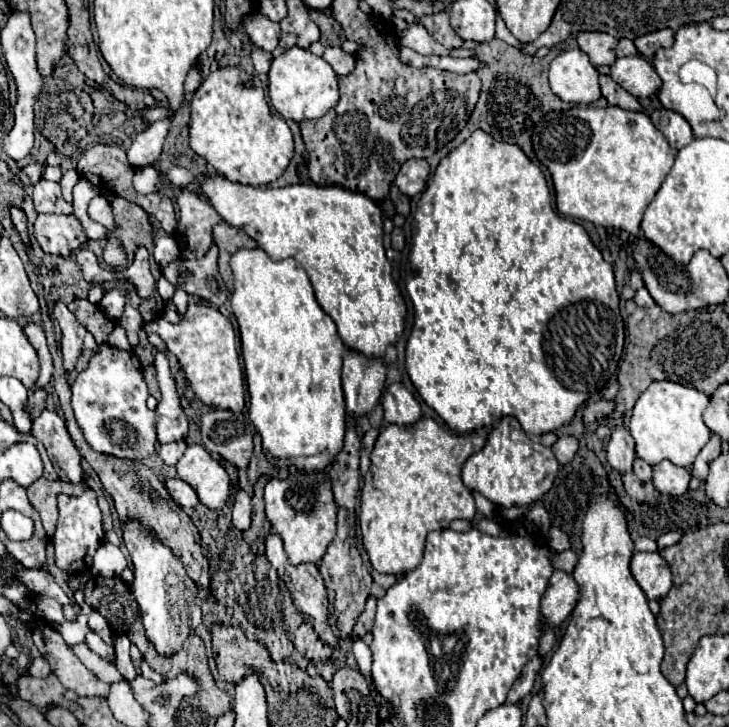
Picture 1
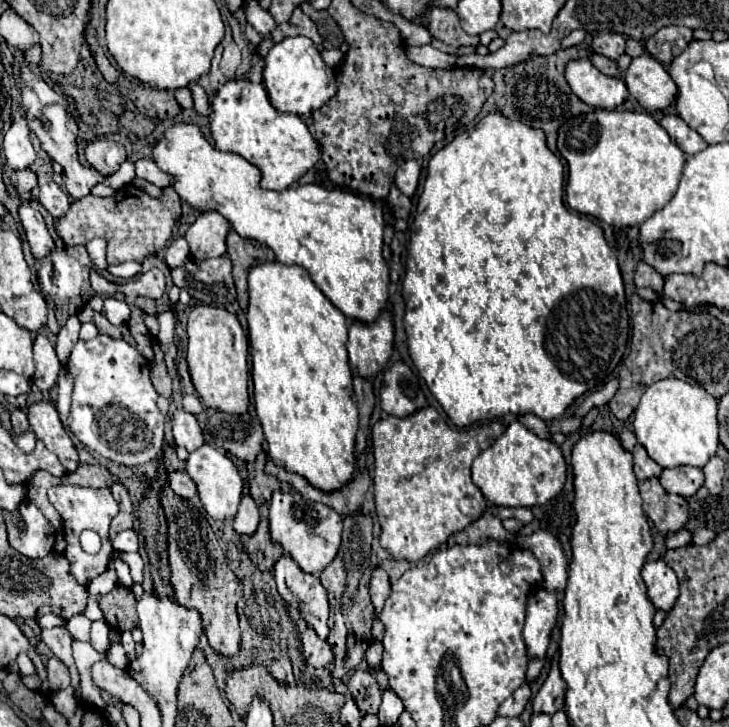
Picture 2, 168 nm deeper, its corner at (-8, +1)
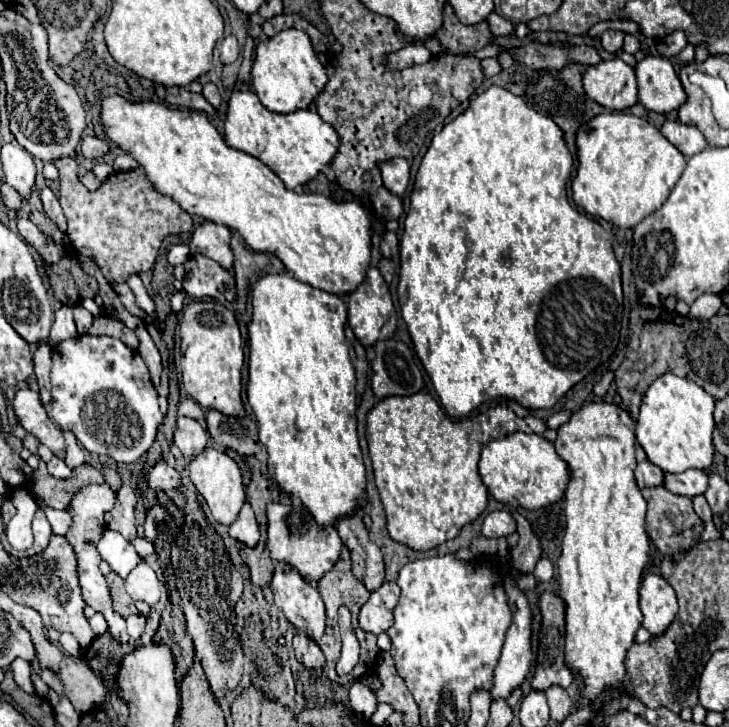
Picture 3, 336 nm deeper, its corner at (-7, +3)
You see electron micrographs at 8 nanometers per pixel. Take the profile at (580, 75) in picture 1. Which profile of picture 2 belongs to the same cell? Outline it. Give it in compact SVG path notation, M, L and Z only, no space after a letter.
M589 58L571 60L565 68L565 78L571 92L589 106L611 110L621 106L629 96L625 82L601 74Z

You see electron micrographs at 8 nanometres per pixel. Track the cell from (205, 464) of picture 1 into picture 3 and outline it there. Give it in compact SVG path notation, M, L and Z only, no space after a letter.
M206 448L200 456L192 458L190 462L190 480L194 482L196 490L204 496L212 516L216 522L230 526L236 518L240 508L246 502L246 492L244 492L244 484L242 484L242 474L238 464L224 452L218 452L214 448Z

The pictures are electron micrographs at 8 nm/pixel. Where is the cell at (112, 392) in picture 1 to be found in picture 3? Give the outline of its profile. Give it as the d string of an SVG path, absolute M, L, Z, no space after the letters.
M82 334L68 338L52 348L52 420L62 428L70 430L78 442L96 454L114 458L116 462L136 462L156 438L156 430L162 422L162 412L158 408L158 392L150 380L148 368L136 350L130 350L116 338L110 336L90 336Z

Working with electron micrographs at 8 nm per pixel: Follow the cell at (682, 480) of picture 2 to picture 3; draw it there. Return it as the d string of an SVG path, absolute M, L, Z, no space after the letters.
M684 470L680 474L666 474L664 488L668 488L672 494L694 498L706 492L708 476L704 470Z

